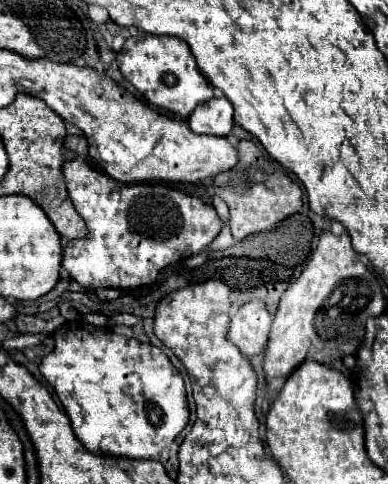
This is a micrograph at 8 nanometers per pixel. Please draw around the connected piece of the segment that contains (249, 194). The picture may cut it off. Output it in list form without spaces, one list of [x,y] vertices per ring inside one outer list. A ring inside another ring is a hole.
[[[241,141],[237,145],[239,163],[215,177],[215,193],[229,205],[229,227],[235,239],[261,233],[283,221],[285,217],[299,213],[303,207],[303,191],[297,181],[291,179],[289,171],[283,169],[269,153],[255,141]]]

